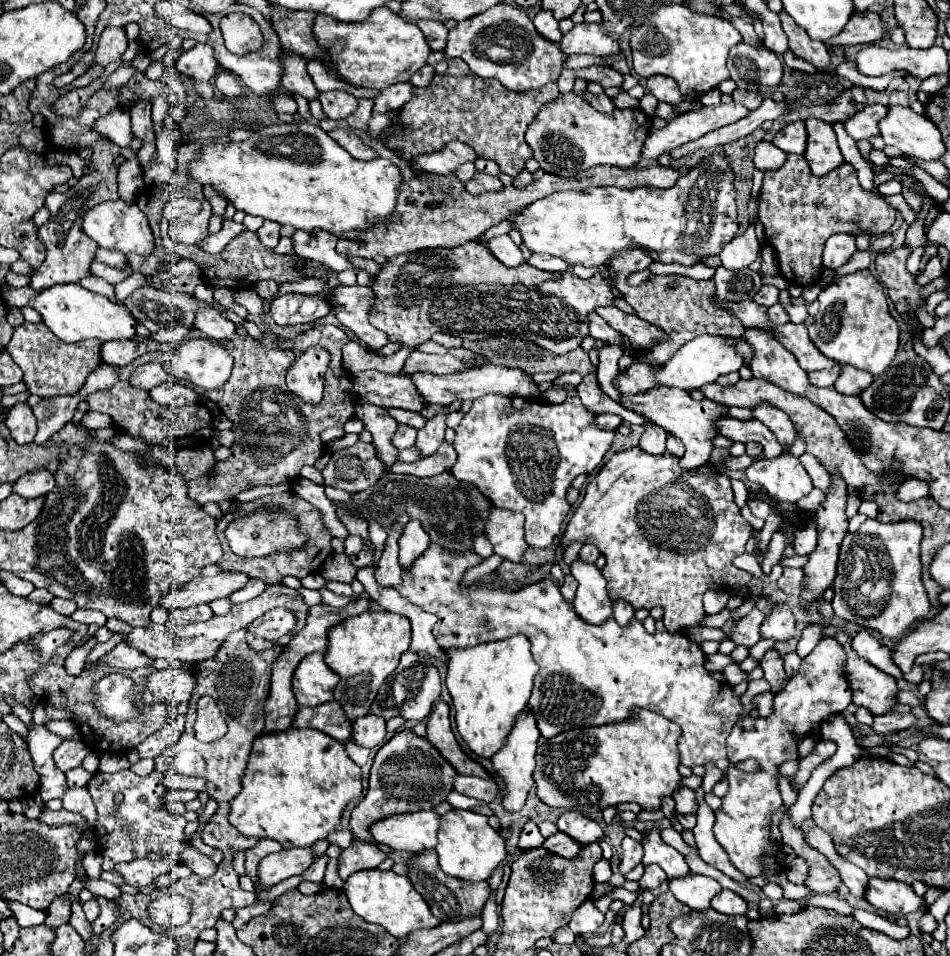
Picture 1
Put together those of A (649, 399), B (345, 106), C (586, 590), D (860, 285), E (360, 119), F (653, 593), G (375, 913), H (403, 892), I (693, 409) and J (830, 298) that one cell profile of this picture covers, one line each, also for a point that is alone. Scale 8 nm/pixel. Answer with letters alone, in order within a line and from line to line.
A I
B
C
D J
E
F
G H

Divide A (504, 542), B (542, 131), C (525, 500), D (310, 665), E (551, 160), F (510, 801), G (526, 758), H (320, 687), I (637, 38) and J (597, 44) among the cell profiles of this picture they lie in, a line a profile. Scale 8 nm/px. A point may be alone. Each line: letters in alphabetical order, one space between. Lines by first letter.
A
B E
C
D H
F G
I
J

